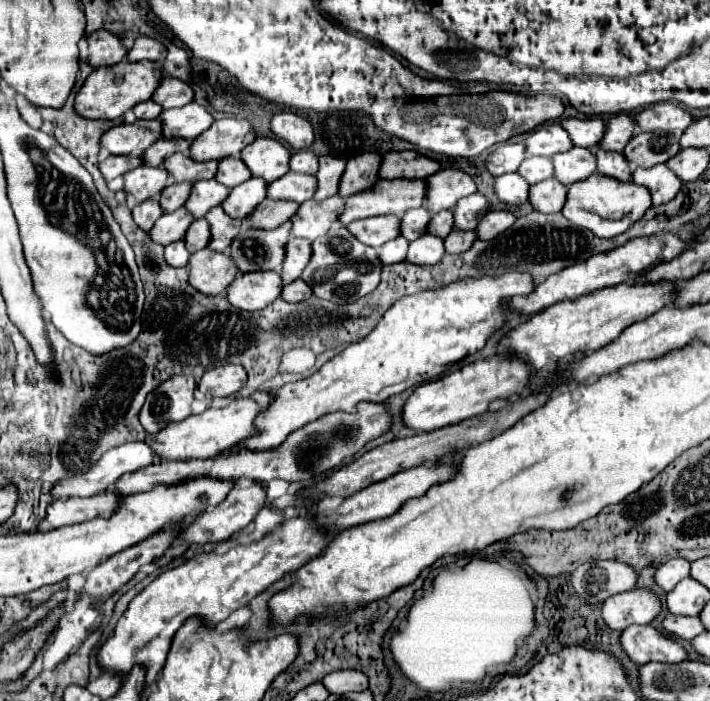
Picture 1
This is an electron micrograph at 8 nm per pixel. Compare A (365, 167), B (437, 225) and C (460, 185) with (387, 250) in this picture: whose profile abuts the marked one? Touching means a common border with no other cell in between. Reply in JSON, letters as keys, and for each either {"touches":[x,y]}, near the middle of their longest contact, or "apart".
{"A":"apart","B":"apart","C":"apart"}

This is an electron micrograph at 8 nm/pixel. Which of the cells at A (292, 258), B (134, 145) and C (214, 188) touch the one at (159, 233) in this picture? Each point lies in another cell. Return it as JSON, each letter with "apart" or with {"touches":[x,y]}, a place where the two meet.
{"A":"apart","B":"apart","C":{"touches":[191,212]}}

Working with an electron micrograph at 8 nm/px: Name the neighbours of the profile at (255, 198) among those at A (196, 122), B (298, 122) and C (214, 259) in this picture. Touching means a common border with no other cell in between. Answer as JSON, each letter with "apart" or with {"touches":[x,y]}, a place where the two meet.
{"A":"apart","B":"apart","C":"apart"}

